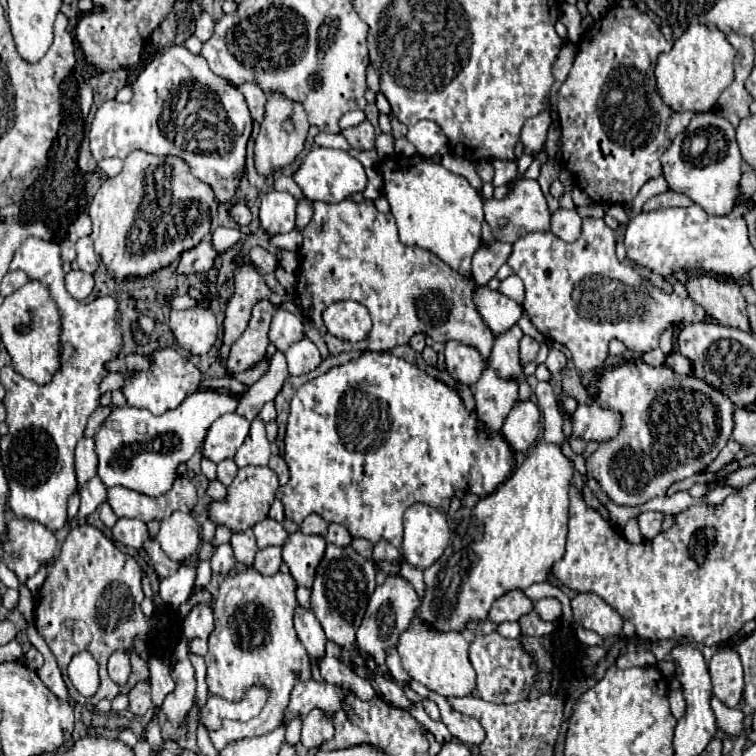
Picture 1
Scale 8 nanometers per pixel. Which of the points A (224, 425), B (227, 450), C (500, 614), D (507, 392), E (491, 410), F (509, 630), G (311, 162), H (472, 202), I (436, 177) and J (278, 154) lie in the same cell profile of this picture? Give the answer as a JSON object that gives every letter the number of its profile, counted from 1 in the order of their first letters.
{"A":1,"B":1,"C":2,"D":3,"E":3,"F":4,"G":5,"H":6,"I":6,"J":7}

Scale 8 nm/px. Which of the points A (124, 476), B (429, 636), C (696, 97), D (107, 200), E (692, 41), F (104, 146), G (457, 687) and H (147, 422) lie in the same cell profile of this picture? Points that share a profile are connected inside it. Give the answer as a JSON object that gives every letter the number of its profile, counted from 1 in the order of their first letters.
{"A":1,"B":2,"C":3,"D":4,"E":3,"F":5,"G":2,"H":1}

